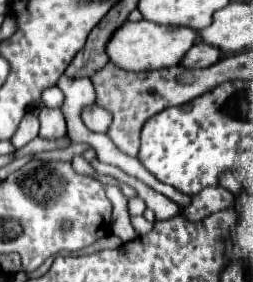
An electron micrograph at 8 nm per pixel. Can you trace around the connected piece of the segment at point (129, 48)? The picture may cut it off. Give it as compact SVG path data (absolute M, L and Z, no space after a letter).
M125 21L123 27L115 31L115 37L107 43L107 57L109 61L115 61L119 69L127 71L151 71L151 69L163 69L171 65L179 65L183 55L191 49L191 45L197 43L197 31L185 29L185 27L167 27L157 25L151 21Z

